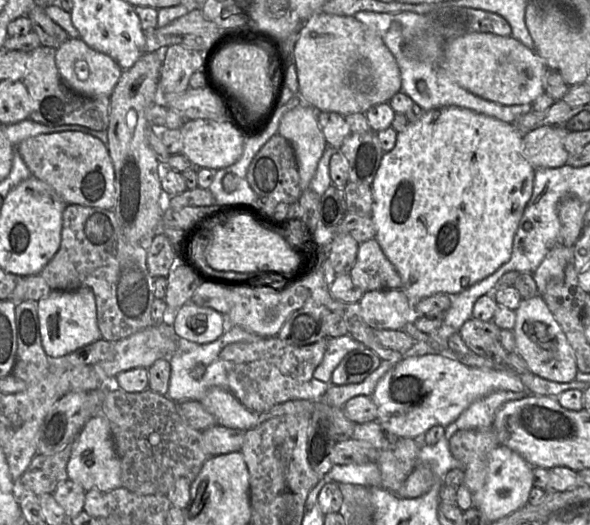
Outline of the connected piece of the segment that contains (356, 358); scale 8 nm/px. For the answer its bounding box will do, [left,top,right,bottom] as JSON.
[331,348,381,385]

